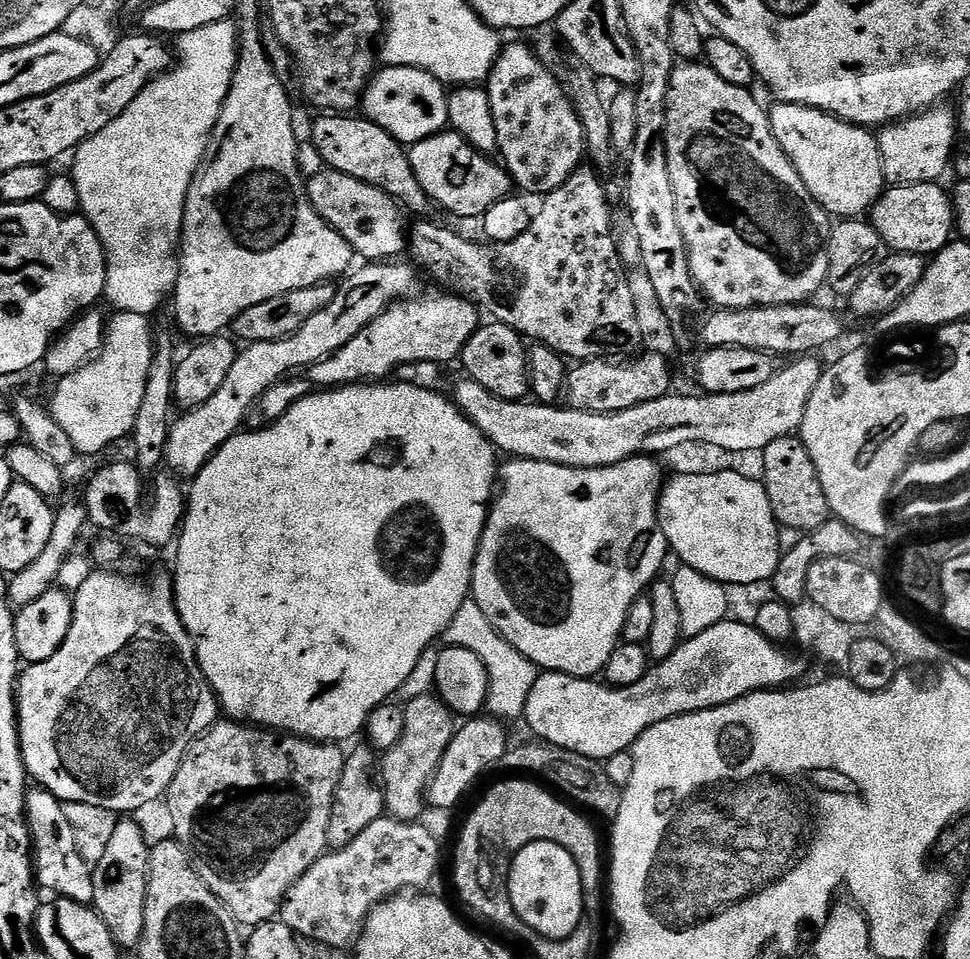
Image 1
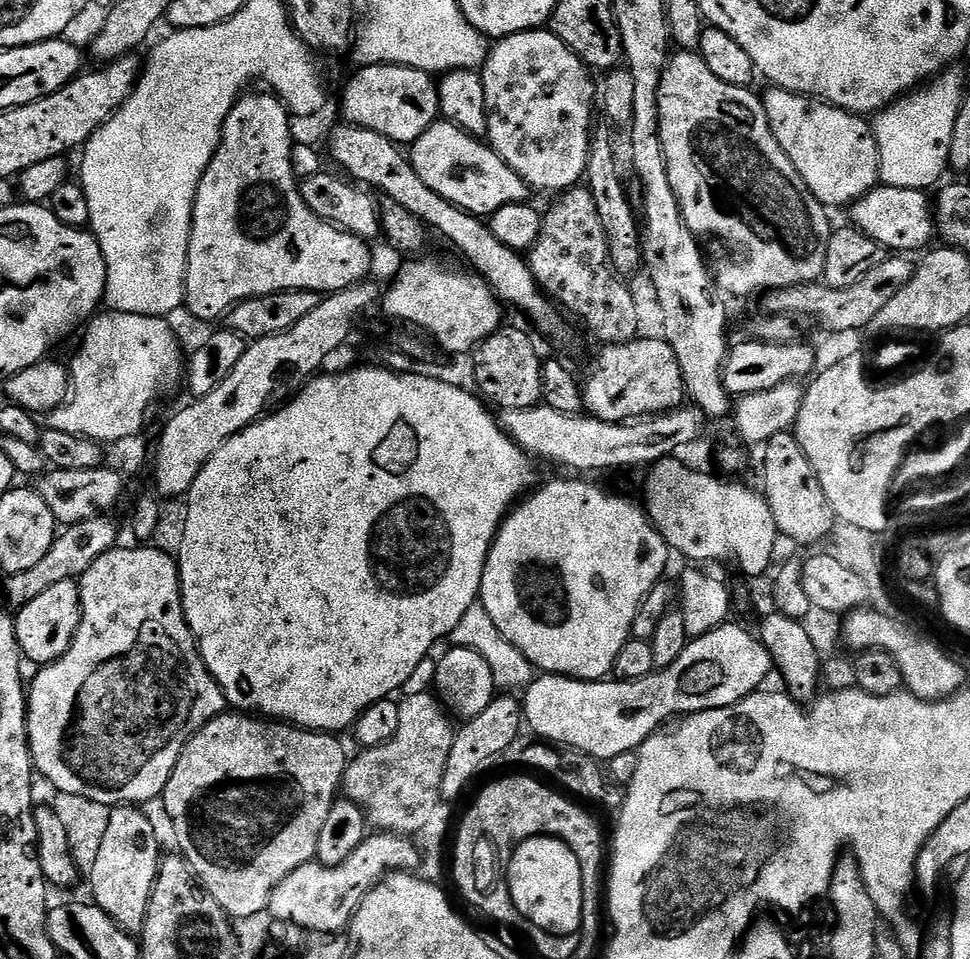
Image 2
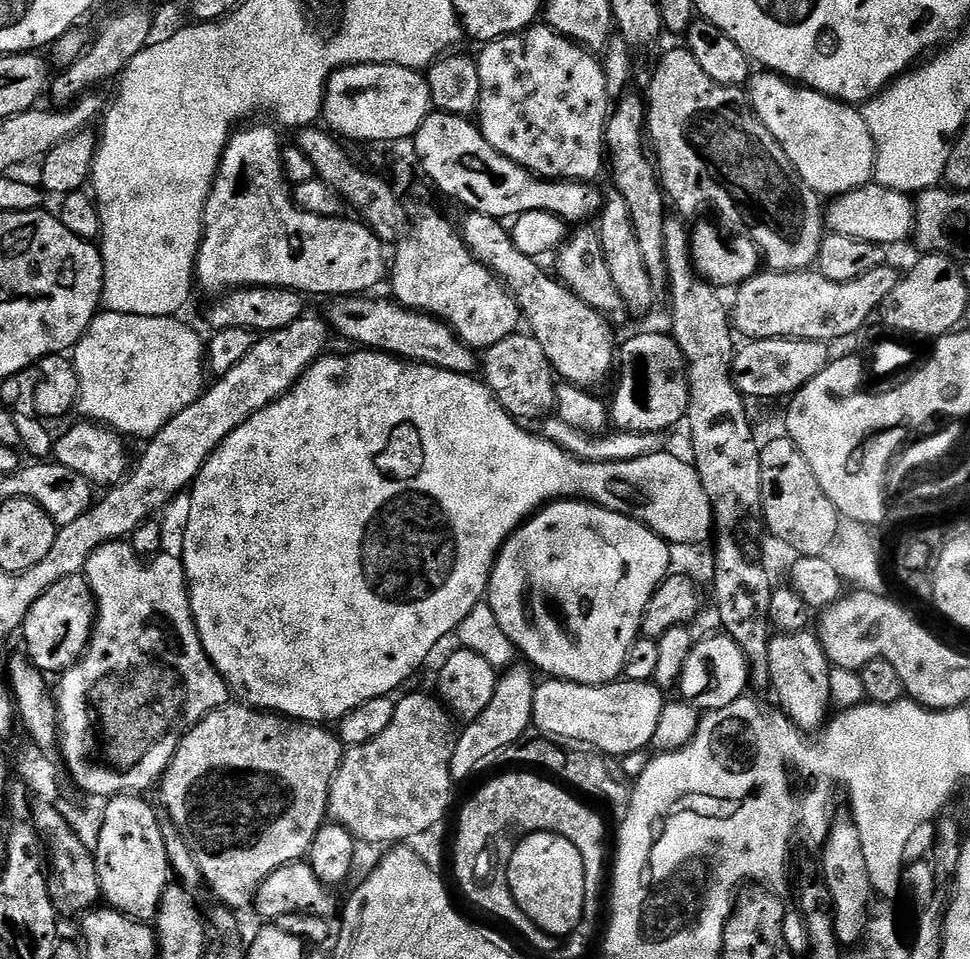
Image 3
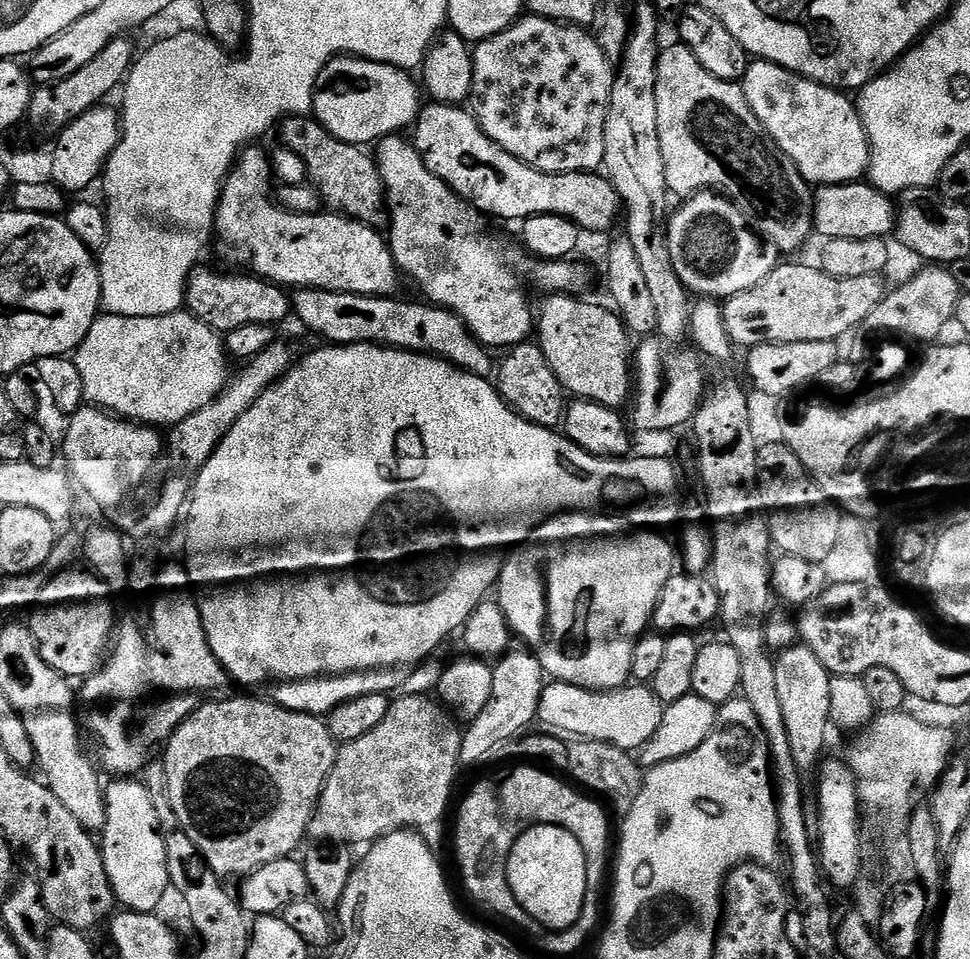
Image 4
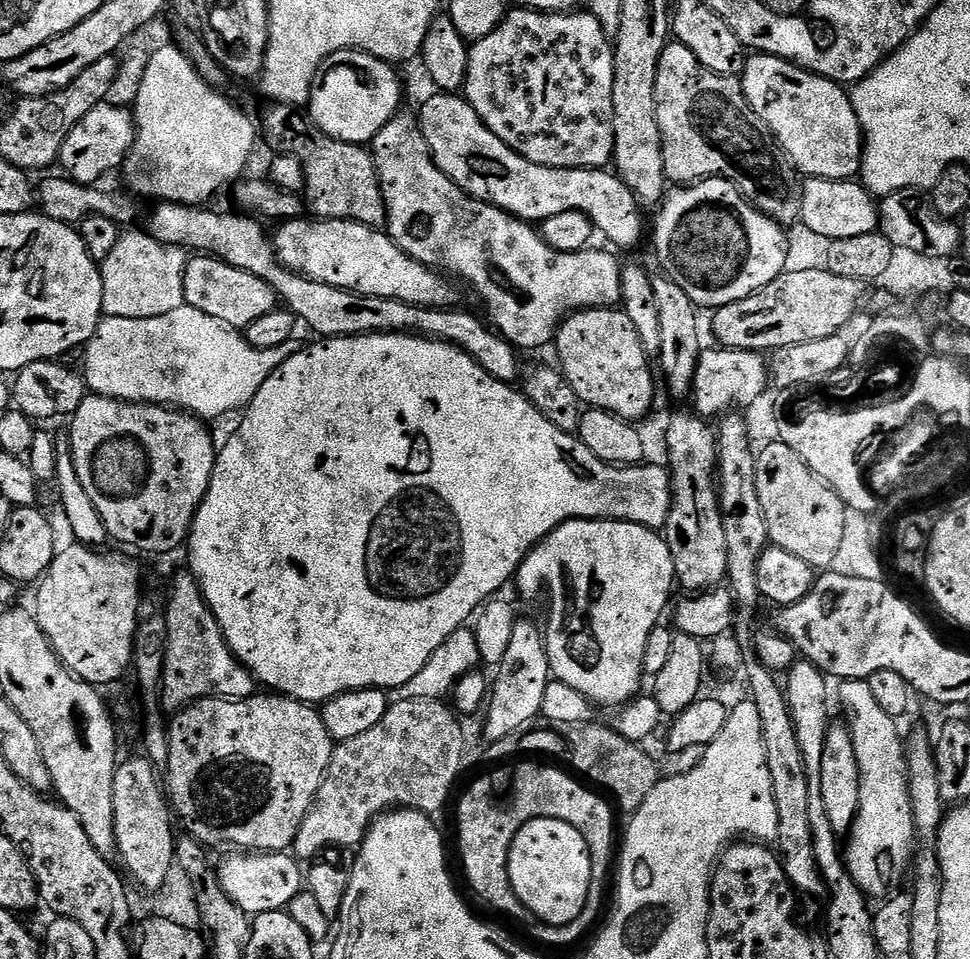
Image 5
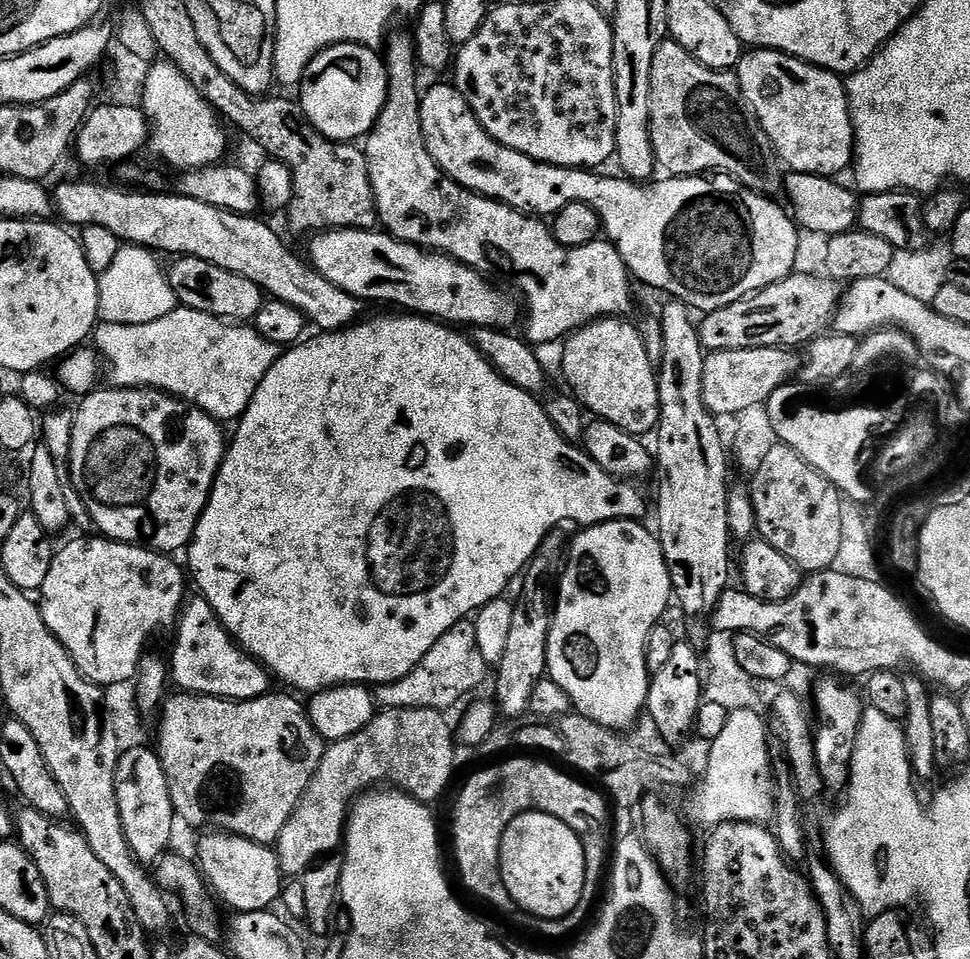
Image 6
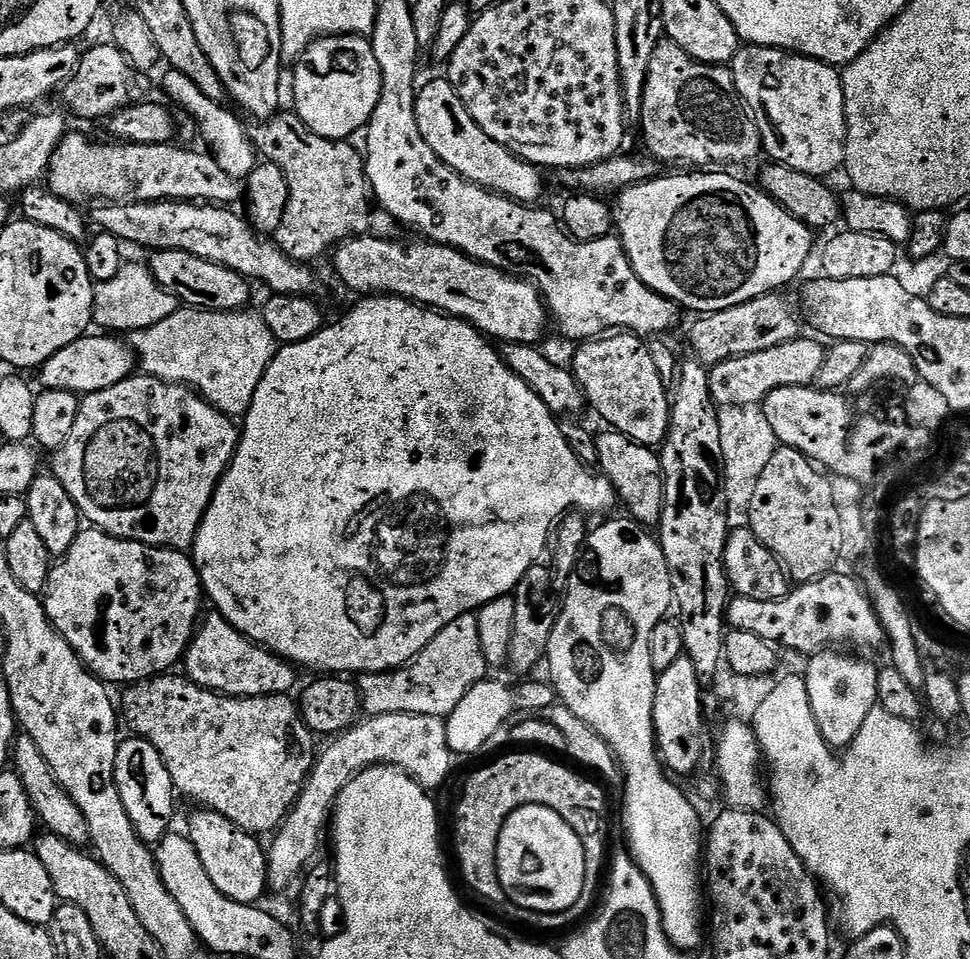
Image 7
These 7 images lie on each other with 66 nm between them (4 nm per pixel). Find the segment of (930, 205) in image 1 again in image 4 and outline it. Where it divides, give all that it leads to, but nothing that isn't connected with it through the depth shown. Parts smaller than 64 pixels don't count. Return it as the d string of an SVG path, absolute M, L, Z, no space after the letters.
M853 182L851 184L825 184L817 187L814 192L812 218L817 233L821 232L824 240L834 238L888 238L893 235L898 223L898 208L890 201L889 193L879 192L868 182Z

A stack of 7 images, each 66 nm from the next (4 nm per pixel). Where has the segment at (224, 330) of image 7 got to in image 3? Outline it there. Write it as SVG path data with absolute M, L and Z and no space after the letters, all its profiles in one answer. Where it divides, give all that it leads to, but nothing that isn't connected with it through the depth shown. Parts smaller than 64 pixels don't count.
M101 311L90 322L86 334L82 334L70 359L76 368L79 390L75 411L80 411L85 421L102 424L125 438L137 436L140 442L151 440L158 430L162 430L162 426L166 426L166 422L170 422L170 418L174 418L174 414L182 414L186 406L193 404L206 391L205 337L200 337L176 316L139 316Z

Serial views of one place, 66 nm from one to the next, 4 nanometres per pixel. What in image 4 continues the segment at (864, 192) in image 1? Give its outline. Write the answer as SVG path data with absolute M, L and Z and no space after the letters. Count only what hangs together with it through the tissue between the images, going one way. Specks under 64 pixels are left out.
M753 59L749 63L742 81L742 87L754 114L762 126L772 135L772 140L780 151L787 154L794 166L813 186L825 184L851 184L859 181L868 170L868 135L860 121L855 103L847 100L843 91L828 88L797 72L786 70L769 60Z

